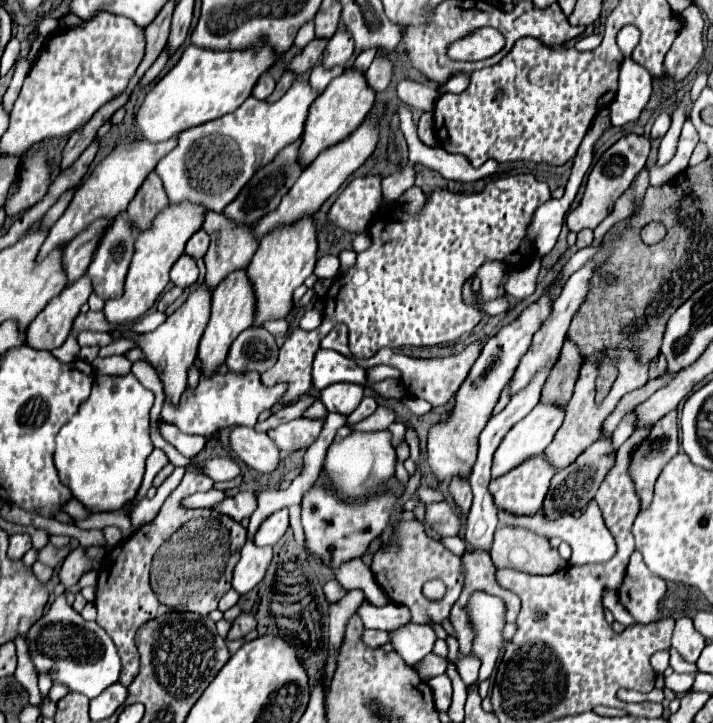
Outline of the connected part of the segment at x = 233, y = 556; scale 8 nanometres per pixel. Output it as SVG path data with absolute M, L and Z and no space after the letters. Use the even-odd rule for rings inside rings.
M185 472L181 484L169 494L169 498L163 502L159 514L143 524L141 528L137 528L127 540L119 542L105 558L103 564L99 568L99 582L97 582L97 596L95 596L95 608L97 608L97 624L111 636L111 640L117 646L117 652L121 656L121 684L127 686L137 670L139 670L139 654L137 654L137 646L135 646L135 632L141 624L145 624L151 618L161 616L163 612L169 612L169 608L165 608L165 604L161 604L157 600L157 596L153 596L153 588L149 584L149 568L151 568L151 558L157 552L157 548L169 540L169 536L173 532L177 532L185 522L189 522L191 518L219 518L219 522L227 528L229 532L229 560L227 560L227 582L229 582L229 574L231 568L237 564L239 558L239 550L243 548L245 540L247 540L247 530L235 522L231 516L225 514L217 514L215 510L191 510L183 506L183 498L187 498L189 494L201 492L205 488L211 488L213 480L205 474L195 474L195 472Z

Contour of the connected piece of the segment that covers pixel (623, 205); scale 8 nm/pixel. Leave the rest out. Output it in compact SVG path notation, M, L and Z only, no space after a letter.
M645 166L645 168L639 172L639 176L635 178L635 182L629 186L629 190L615 202L613 212L611 212L611 214L605 218L605 222L595 230L595 240L593 240L593 244L601 242L603 234L605 234L615 222L631 216L631 212L635 210L635 206L643 200L647 188L649 188L649 168Z

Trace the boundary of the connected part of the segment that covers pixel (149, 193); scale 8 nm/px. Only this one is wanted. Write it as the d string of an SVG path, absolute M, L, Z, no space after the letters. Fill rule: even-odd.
M151 172L143 182L143 186L139 188L139 192L135 194L135 198L129 202L127 216L129 216L129 222L135 226L135 230L141 232L149 228L157 212L163 212L163 208L167 206L169 206L169 200L161 184L161 178L155 172Z

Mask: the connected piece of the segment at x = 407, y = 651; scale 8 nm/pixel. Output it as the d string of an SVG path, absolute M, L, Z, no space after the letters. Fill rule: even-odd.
M417 622L403 624L401 628L395 628L393 632L389 632L389 636L391 636L393 648L409 666L425 658L433 650L433 644L437 638L431 626L417 624Z

